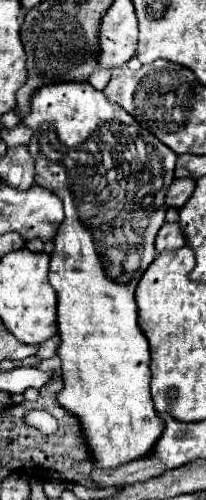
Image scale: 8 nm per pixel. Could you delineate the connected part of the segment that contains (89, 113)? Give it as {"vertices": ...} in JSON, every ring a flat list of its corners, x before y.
{"vertices":[[56,83,56,85,50,85,50,87,42,87,42,91,34,93,34,99,30,101,30,105,32,105,32,111,22,119,22,123,28,125,34,131,34,135,28,143,28,149,36,159,36,185,48,187,48,191,56,193,64,203,64,215,66,215,60,229,58,229,58,235,54,237,54,249,50,253,50,257,52,257,52,261,50,261,50,285,54,287,54,291,58,295,58,333,62,337,58,355,62,359,62,371,66,371,64,389,58,393,58,403,82,421,82,429,84,429,86,439,88,439,86,445,92,451,94,465,100,467,100,469,118,467,122,463,144,457,154,447,154,443,158,441,158,437,162,435,162,429,164,429,164,423,158,419,158,415,154,411,154,403,150,399,150,351,148,351,148,341,138,327,134,289,136,289,142,273,146,271,146,267,156,257,154,239,156,239,156,233,160,231,160,227,164,223,164,217,166,217,166,211,168,211,168,207,164,203,164,197,166,197,166,191,168,191,170,183,174,181,174,167,176,167,178,155,170,147,160,143,158,139,154,139,154,135,148,129,144,129,122,107,110,103,104,97,104,93,96,91,90,83]]}

